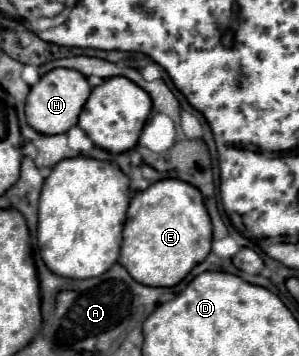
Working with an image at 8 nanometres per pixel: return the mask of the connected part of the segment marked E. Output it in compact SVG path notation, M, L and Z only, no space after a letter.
M158 180L130 202L118 262L144 286L176 286L210 254L210 244L212 224L200 190L182 180Z

